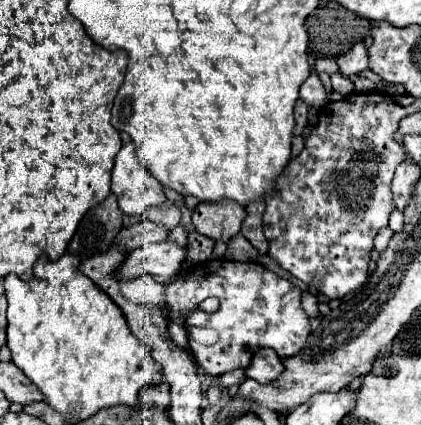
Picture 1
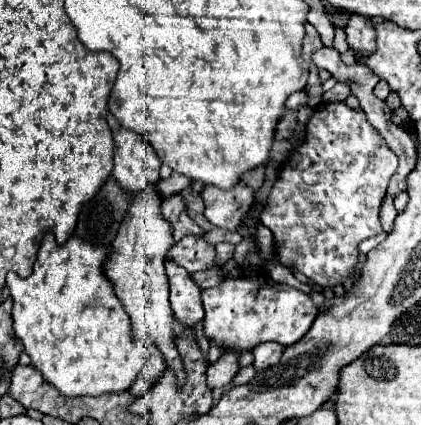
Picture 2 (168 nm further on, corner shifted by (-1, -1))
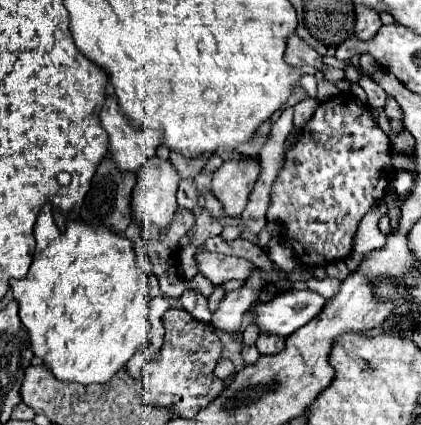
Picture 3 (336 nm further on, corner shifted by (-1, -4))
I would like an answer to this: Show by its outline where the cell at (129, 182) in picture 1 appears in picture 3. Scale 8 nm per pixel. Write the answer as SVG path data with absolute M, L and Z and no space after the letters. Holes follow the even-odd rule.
M106 97L100 121L110 137L110 155L122 171L136 173L162 143L162 131L132 125L120 111L116 97Z

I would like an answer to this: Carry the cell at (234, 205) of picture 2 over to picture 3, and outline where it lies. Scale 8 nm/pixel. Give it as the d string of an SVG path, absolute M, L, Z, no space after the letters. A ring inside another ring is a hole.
M242 155L242 159L226 161L214 171L212 193L224 205L226 215L238 217L244 211L260 171L260 157L256 155Z

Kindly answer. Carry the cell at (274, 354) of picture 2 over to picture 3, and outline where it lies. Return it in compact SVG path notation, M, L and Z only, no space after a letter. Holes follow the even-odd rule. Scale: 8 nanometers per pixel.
M260 331L258 339L256 339L256 347L258 347L260 355L274 355L284 349L284 341L286 339L278 339L278 335L266 335L264 331Z

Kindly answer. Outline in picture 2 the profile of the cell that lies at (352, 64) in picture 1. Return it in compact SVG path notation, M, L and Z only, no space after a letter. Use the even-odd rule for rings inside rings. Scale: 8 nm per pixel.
M352 14L346 26L346 40L356 60L368 58L376 48L376 34L374 34L374 24L370 22L370 18Z

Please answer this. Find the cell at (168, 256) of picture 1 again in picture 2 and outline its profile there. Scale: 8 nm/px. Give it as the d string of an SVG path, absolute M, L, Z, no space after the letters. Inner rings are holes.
M184 236L180 242L176 242L170 252L166 254L168 260L180 264L182 268L186 268L190 274L198 272L198 270L206 270L210 266L214 266L214 246L206 244L202 238L198 236Z

